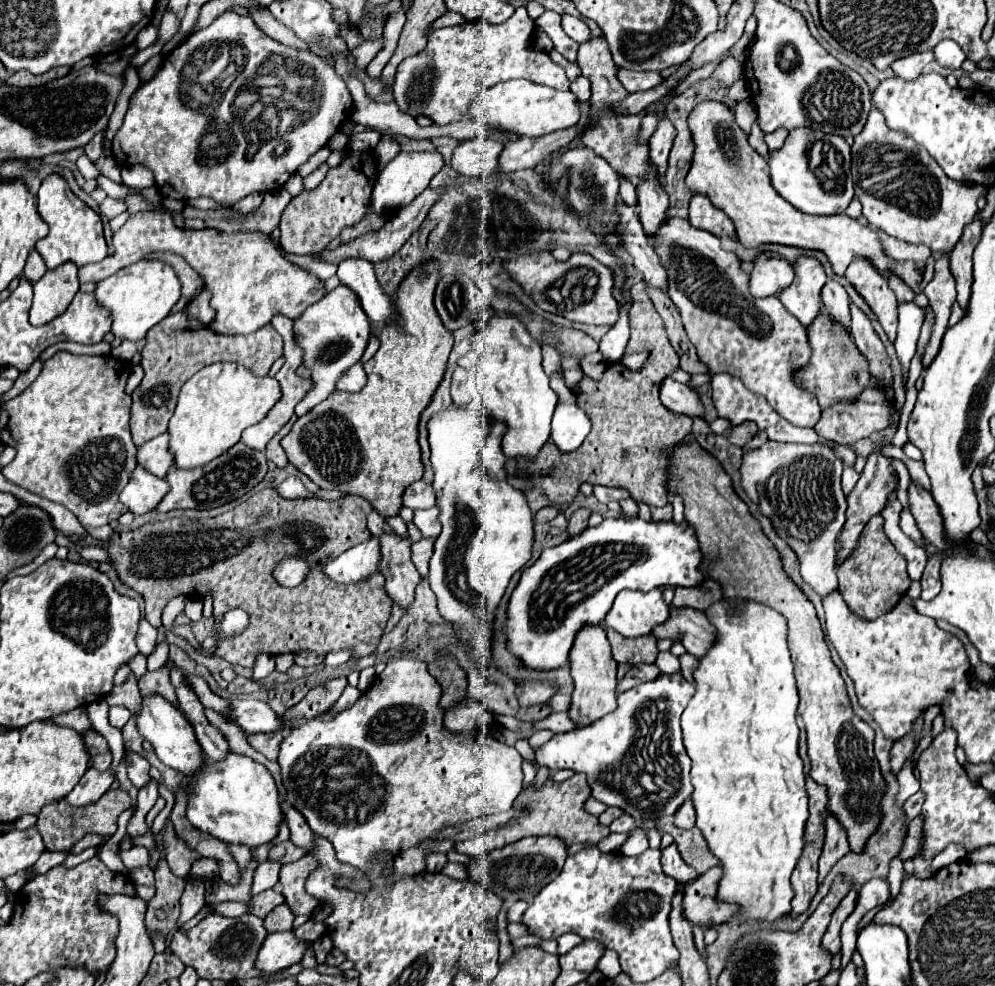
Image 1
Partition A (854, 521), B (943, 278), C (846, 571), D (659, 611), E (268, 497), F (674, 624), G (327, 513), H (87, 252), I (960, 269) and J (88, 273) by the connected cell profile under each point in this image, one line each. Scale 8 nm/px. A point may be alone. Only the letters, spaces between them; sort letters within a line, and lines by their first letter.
A
B
C
D
E G
F
H
I
J

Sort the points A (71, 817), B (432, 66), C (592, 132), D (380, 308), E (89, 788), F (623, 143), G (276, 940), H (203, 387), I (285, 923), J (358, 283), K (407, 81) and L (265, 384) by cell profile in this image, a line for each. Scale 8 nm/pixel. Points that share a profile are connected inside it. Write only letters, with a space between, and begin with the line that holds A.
A
B K
C F
D J
E
G
H L
I

